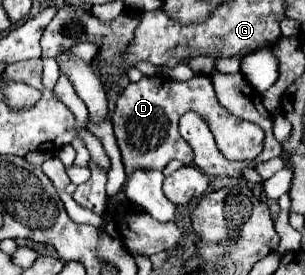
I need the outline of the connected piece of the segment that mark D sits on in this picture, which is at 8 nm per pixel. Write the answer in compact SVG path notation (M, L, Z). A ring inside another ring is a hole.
M145 75L141 81L129 83L125 87L125 91L119 95L115 103L115 113L111 117L111 123L113 123L115 137L117 137L121 155L123 155L127 179L139 169L159 169L161 171L173 159L179 159L185 165L193 163L193 150L177 131L179 117L187 111L209 113L211 119L229 117L231 123L245 123L245 121L239 121L227 115L227 111L223 111L223 107L219 105L215 97L213 83L207 75L197 75L187 83L171 81L165 75L151 75L151 77Z

